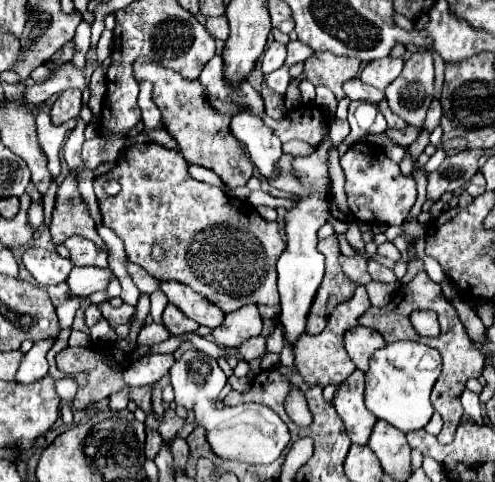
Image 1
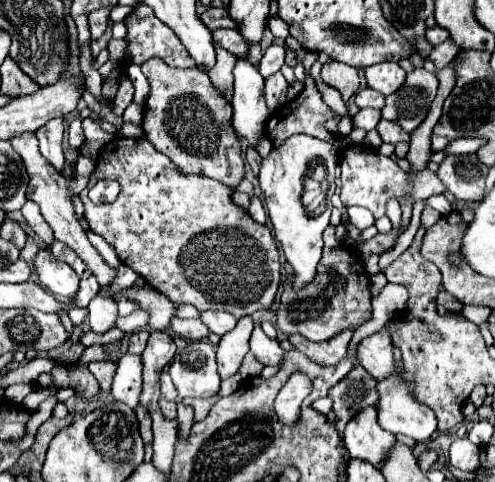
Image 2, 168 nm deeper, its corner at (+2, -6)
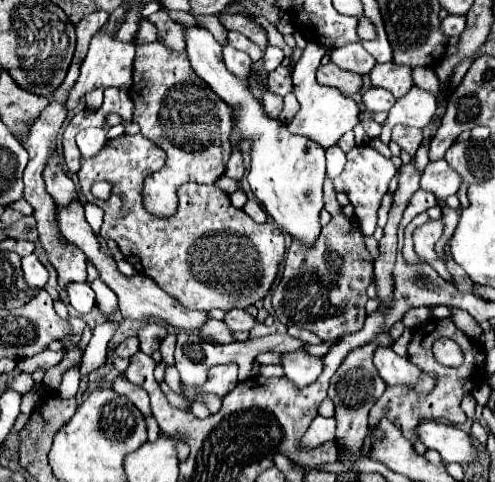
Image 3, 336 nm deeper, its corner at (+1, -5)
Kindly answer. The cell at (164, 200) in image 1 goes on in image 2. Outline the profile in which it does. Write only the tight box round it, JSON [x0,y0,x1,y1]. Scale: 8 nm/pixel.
[80,138,280,318]

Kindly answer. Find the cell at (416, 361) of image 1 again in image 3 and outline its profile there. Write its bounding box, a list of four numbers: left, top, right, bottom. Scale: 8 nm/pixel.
[415,419,477,463]

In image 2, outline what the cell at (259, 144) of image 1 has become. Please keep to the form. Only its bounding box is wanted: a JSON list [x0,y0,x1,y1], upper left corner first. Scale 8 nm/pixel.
[232,58,270,146]

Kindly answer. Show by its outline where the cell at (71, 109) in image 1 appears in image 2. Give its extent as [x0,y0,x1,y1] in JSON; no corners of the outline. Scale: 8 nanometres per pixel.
[36,118,64,170]

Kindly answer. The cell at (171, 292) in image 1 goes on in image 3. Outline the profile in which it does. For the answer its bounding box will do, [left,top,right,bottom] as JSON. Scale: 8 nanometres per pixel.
[225,309,257,331]

